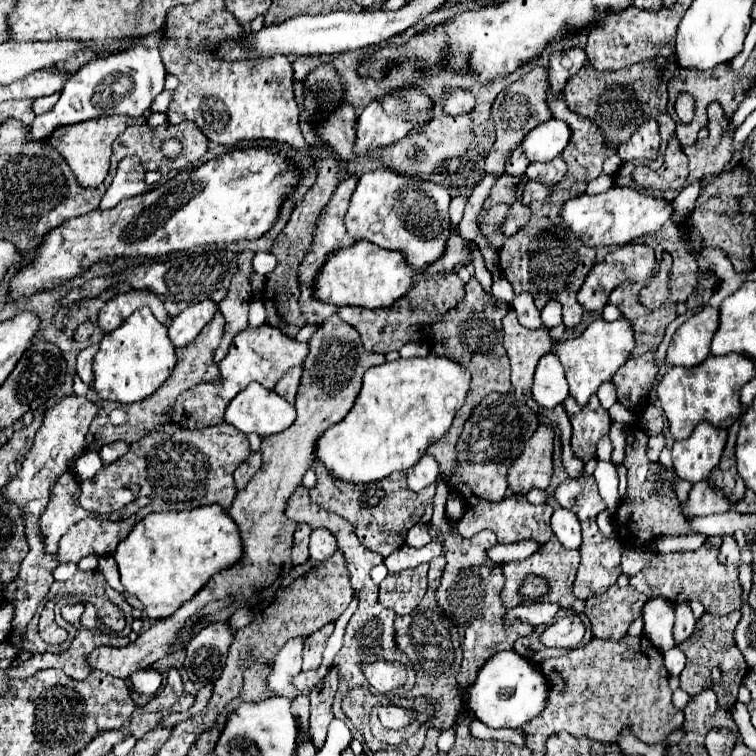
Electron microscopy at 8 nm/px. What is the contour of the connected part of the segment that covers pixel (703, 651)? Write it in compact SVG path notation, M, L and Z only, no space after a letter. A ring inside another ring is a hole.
M740 610L726 614L726 616L712 616L712 614L704 614L698 624L694 634L690 636L690 640L686 640L680 648L686 654L686 668L680 674L680 688L684 692L688 692L688 696L696 696L700 690L712 688L714 692L720 690L720 686L724 686L724 700L722 700L722 708L730 710L736 704L736 696L738 696L738 688L748 672L748 666L744 662L744 656L740 654L740 650L734 644L732 638L732 630L736 628L736 624L740 622ZM720 668L722 670L722 684L714 684L712 682L712 670Z

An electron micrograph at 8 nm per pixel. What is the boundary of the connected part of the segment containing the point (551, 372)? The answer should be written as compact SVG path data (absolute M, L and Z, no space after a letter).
M546 352L536 366L532 398L542 408L554 408L562 404L566 396L568 396L568 382L564 376L564 368L554 352Z

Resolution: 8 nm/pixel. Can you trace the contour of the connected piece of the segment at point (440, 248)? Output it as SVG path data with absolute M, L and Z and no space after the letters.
M376 168L360 176L344 224L354 240L368 240L380 248L398 250L410 266L424 268L444 252L446 236L450 234L450 198L442 184L398 176L390 168Z

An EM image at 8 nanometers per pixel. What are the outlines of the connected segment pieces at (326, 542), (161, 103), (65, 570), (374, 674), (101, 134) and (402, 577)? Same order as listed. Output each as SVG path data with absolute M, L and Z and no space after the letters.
M318 528L318 530L312 532L312 536L310 536L310 558L312 558L312 560L324 562L324 560L328 560L336 550L338 550L336 538L334 538L328 530Z
M162 92L162 94L158 94L158 96L154 98L154 104L150 106L150 112L164 112L164 110L168 108L168 104L170 104L170 96L172 96L172 92Z
M58 564L54 570L54 578L56 580L68 580L72 578L76 572L76 564Z
M366 662L366 676L370 680L370 686L380 694L388 694L406 684L406 668L400 662Z
M106 116L106 118L94 118L86 120L82 124L70 124L66 128L58 128L50 136L50 144L60 152L60 156L68 162L72 172L76 174L78 182L82 186L100 186L108 174L110 168L110 154L112 154L112 142L132 124L142 124L142 120L134 120L128 116Z
M420 564L400 574L390 574L380 584L380 602L386 608L392 608L396 614L412 612L422 596L426 594L426 572L428 564Z

